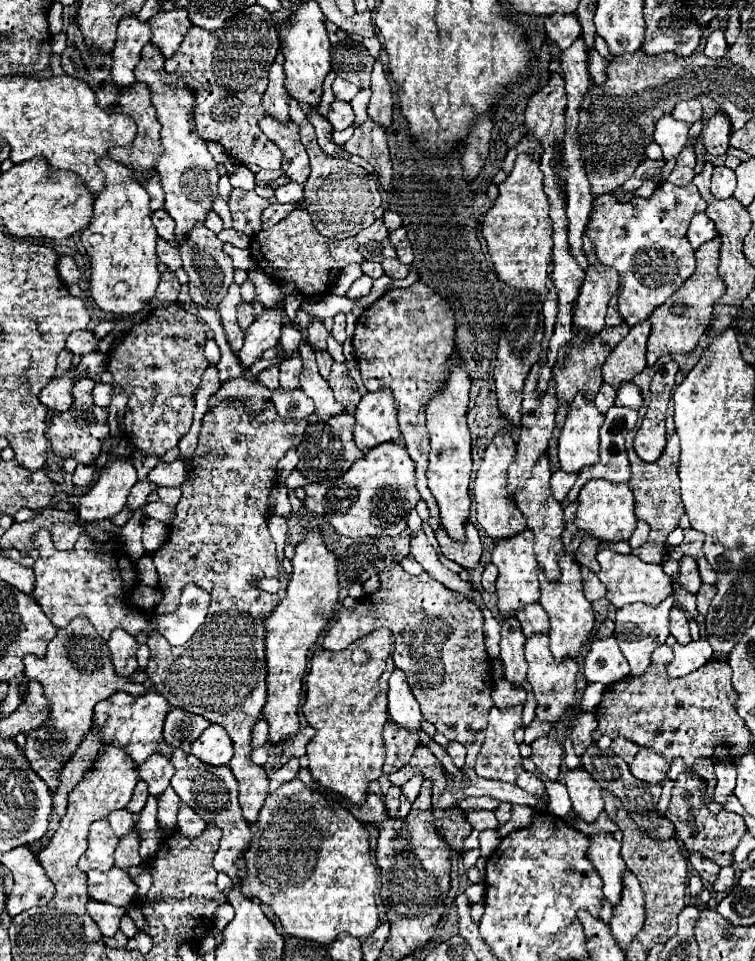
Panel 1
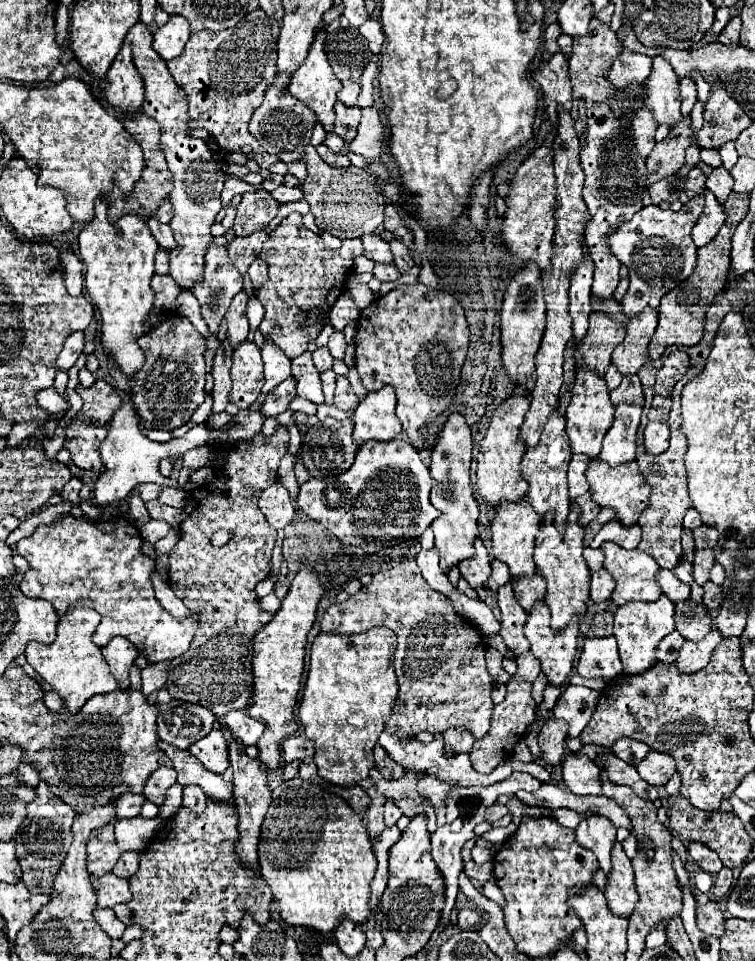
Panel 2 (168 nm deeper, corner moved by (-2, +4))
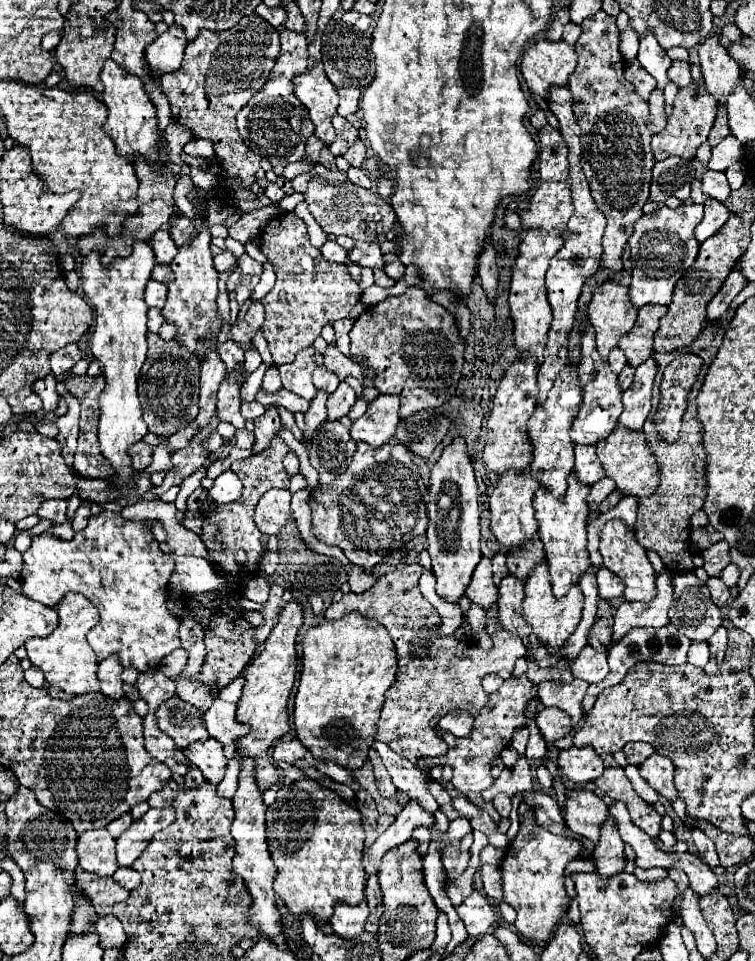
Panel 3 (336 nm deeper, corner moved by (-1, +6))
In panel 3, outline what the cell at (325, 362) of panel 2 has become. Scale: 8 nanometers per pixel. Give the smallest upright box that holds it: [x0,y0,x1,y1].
[314,368,340,394]

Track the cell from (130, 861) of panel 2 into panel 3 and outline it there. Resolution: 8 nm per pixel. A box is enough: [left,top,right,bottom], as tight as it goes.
[112,868,140,890]

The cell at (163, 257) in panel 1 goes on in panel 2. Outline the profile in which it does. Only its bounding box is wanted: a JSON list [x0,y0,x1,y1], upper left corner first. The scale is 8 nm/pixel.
[155,248,169,274]

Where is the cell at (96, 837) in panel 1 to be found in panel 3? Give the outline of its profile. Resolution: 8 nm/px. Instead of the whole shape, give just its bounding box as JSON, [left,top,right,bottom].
[76,828,118,876]

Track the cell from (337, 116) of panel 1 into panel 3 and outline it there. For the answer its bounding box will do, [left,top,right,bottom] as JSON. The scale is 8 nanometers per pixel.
[330,114,358,156]

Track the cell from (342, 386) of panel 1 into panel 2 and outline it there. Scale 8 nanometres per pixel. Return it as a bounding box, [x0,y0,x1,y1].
[333,376,359,410]

